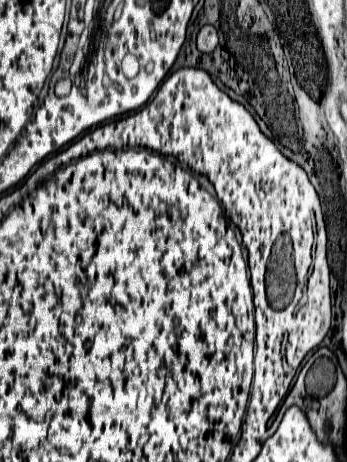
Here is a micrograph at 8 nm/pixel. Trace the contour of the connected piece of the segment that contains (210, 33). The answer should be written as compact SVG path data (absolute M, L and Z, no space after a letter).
M210 24L202 26L202 28L200 28L200 32L198 32L198 36L196 36L196 46L198 46L198 50L208 54L208 52L212 52L212 50L216 48L216 44L218 44L216 28L214 28L214 26L210 26Z

